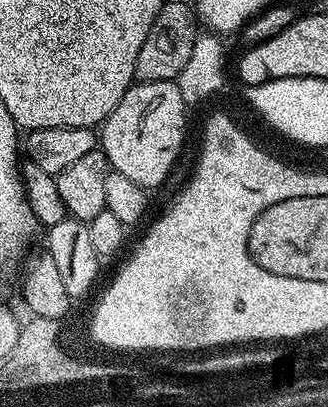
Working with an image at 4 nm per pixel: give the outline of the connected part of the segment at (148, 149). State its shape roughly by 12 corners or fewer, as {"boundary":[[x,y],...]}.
{"boundary":[[175,81],[132,83],[101,125],[110,170],[161,186],[183,151]]}

